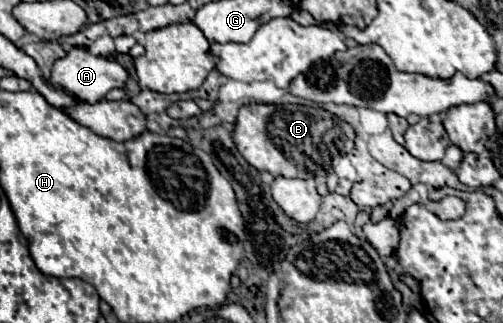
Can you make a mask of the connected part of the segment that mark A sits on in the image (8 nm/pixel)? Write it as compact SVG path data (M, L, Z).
M76 48L76 50L70 50L64 58L60 58L60 60L54 62L50 84L54 88L66 90L68 94L72 94L74 98L78 98L82 102L94 104L94 102L104 100L104 96L112 88L124 88L126 78L128 78L128 74L126 74L126 70L118 62L106 60L102 56L94 56L86 48Z

